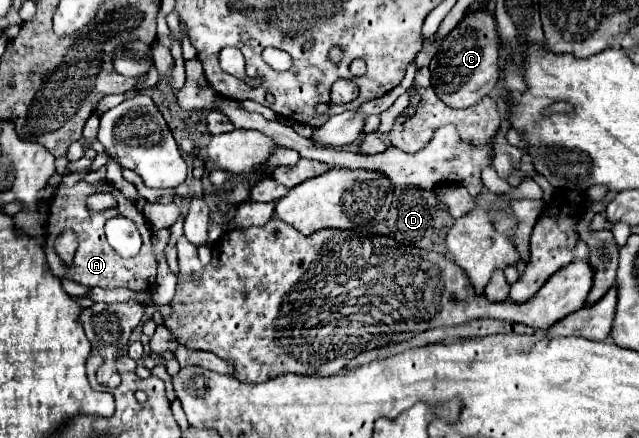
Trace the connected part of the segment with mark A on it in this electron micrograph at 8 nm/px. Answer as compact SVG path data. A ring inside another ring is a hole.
M80 186L57 190L50 202L46 225L46 254L48 254L48 264L50 264L52 274L58 276L58 278L70 278L70 280L80 282L84 286L148 290L156 282L156 258L150 252L150 238L152 238L152 232L150 232L144 216L136 210L134 202L126 200L124 196L118 196L118 206L116 208L108 208L104 212L90 212L88 210L86 195L80 194ZM114 216L124 216L124 218L132 220L138 226L138 232L142 234L142 240L144 240L142 252L138 256L130 258L130 260L120 258L104 238L104 224L106 224L106 220L110 220ZM66 228L74 230L74 234L78 238L78 250L76 250L74 262L70 266L66 266L58 258L58 254L50 248L52 242L56 240L56 236Z

